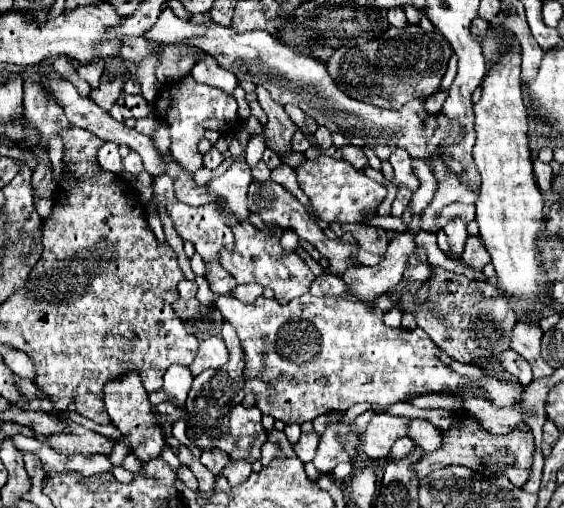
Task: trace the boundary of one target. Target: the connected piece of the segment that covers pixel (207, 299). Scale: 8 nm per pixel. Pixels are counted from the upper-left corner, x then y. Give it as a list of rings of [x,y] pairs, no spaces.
[[[197,277],[195,279],[197,281],[197,285],[199,285],[199,291],[197,291],[197,299],[203,303],[203,305],[213,305],[213,299],[217,299],[217,295],[209,289],[209,283],[207,283],[207,279],[205,277]]]

